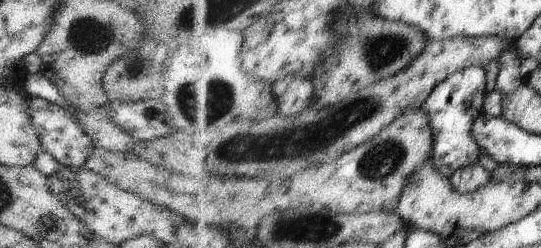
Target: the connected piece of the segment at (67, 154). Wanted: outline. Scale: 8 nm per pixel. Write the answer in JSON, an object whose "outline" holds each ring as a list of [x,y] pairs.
{"outline":[[[30,96],[30,122],[35,127],[41,142],[41,152],[49,152],[63,166],[83,167],[92,154],[93,142],[82,127],[60,105],[41,97]]]}

